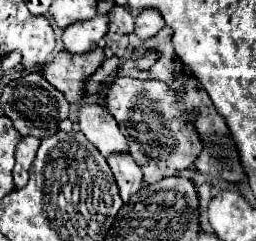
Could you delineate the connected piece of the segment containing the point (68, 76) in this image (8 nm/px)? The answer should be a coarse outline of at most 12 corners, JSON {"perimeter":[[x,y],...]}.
{"perimeter":[[102,48],[62,50],[44,66],[44,78],[70,104],[84,98],[88,78],[102,66]]}

